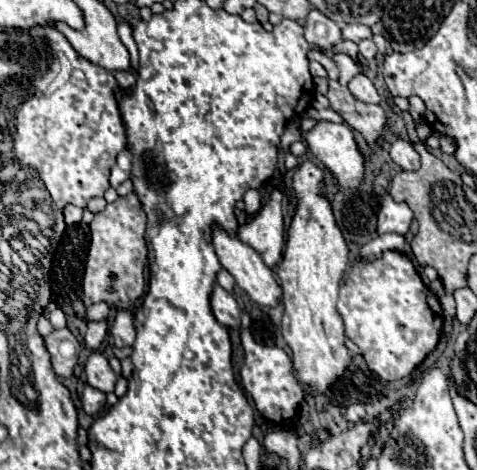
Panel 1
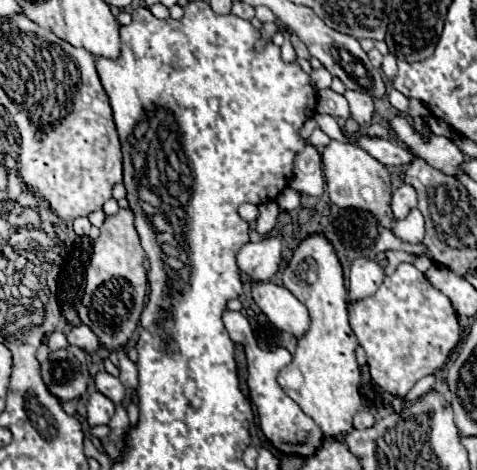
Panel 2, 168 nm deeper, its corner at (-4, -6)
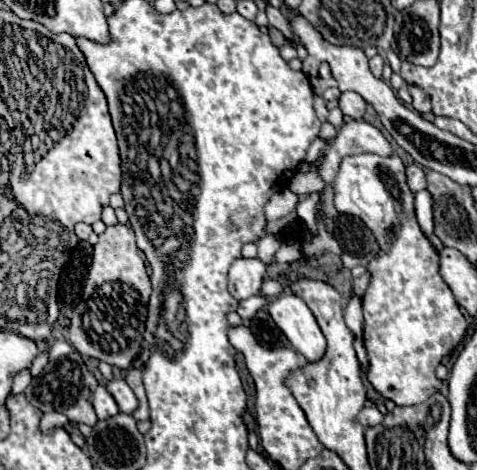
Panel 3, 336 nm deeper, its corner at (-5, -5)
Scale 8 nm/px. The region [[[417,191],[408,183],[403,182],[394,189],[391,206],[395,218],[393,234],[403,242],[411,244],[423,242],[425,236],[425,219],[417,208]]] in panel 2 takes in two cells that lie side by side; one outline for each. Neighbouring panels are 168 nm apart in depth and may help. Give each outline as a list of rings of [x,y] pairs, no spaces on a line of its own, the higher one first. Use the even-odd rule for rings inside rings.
[[[403,182],[400,187],[394,189],[391,196],[391,206],[395,220],[406,218],[410,209],[417,204],[417,191],[408,183]]]
[[[417,206],[410,209],[406,218],[396,220],[395,222],[393,226],[395,237],[411,244],[423,242],[425,236],[425,219]]]

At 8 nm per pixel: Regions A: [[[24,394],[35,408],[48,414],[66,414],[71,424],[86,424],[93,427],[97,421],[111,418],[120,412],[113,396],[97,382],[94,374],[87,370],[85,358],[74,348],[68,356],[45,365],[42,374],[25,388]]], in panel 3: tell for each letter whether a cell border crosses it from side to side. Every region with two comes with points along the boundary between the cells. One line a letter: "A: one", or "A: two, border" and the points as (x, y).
A: two, border (100, 385), (94, 390), (91, 397), (91, 404), (98, 420)

